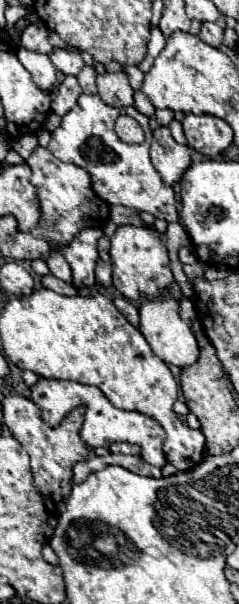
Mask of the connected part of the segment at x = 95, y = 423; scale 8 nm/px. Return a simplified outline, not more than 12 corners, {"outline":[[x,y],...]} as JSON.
{"outline":[[40,379],[32,399],[50,427],[84,405],[88,447],[138,445],[150,465],[168,463],[162,427],[116,409],[98,387]]}

